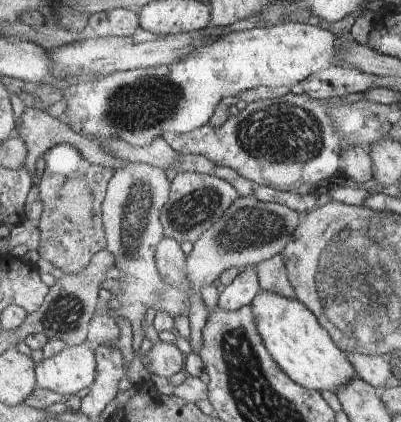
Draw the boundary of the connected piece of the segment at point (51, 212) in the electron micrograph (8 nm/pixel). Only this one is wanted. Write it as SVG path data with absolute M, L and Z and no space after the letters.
M71 143L52 147L44 159L46 168L39 183L44 210L38 221L42 244L37 251L65 274L84 275L91 260L108 247L102 204L115 169L92 164Z

